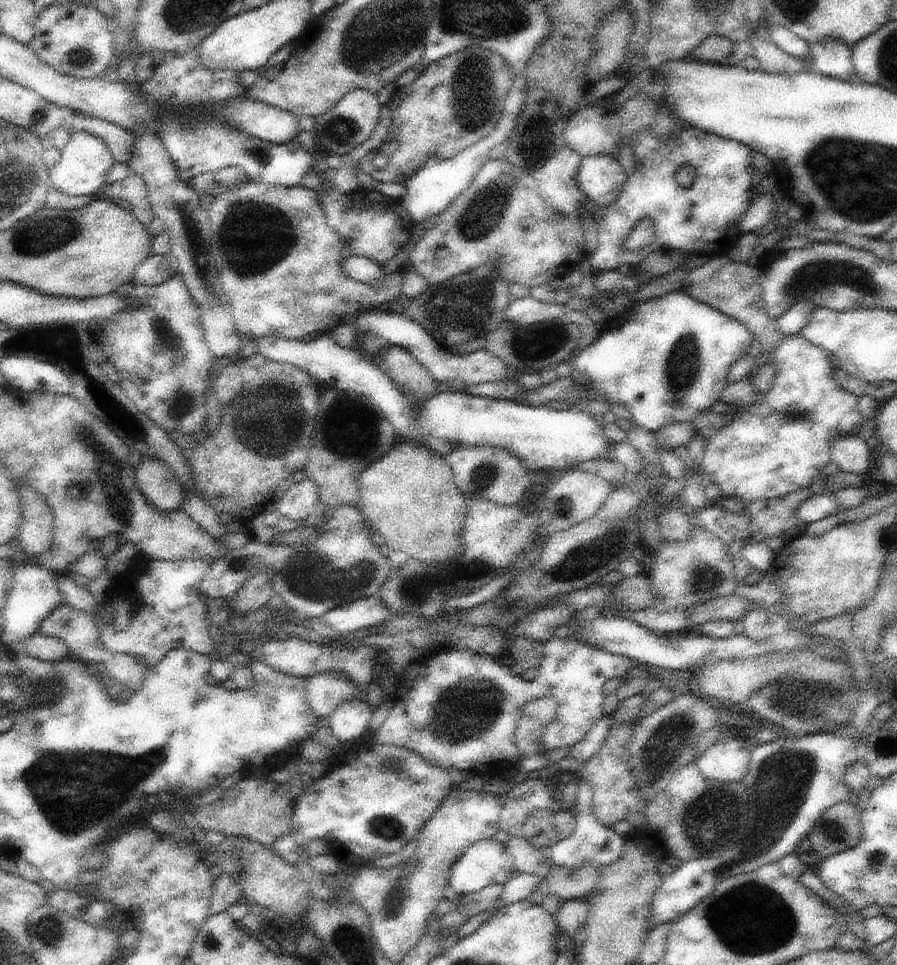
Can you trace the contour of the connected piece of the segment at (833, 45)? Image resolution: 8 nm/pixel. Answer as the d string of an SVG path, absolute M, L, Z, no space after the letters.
M833 38L810 45L814 60L813 70L822 74L854 83L858 81L852 60L852 51L843 40Z

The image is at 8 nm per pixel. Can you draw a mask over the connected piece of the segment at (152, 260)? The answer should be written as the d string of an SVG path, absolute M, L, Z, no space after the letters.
M153 252L138 266L132 276L132 282L152 287L160 286L170 280L177 271L177 260L171 252L165 255Z

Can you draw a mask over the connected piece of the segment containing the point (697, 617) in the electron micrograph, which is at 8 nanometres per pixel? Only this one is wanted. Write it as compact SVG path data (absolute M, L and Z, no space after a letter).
M734 593L730 596L720 596L712 600L706 600L701 604L696 604L694 608L687 612L687 615L690 617L690 625L694 631L700 625L716 619L726 619L738 625L747 613L748 604L749 600L746 597Z

